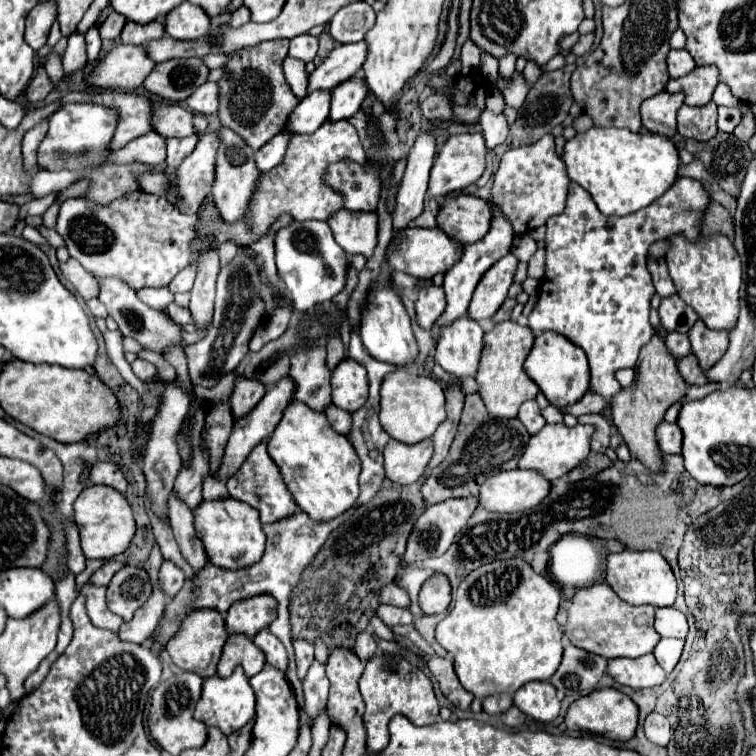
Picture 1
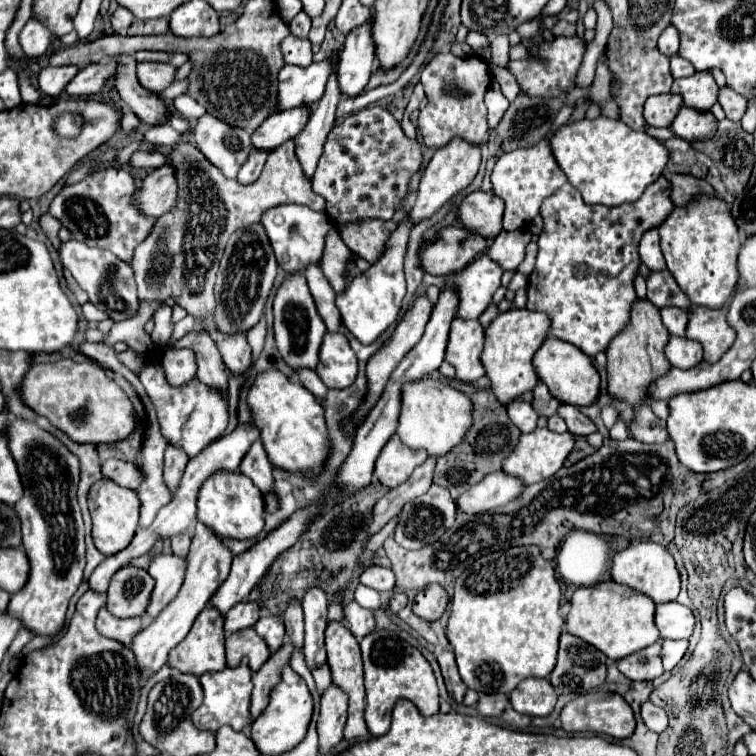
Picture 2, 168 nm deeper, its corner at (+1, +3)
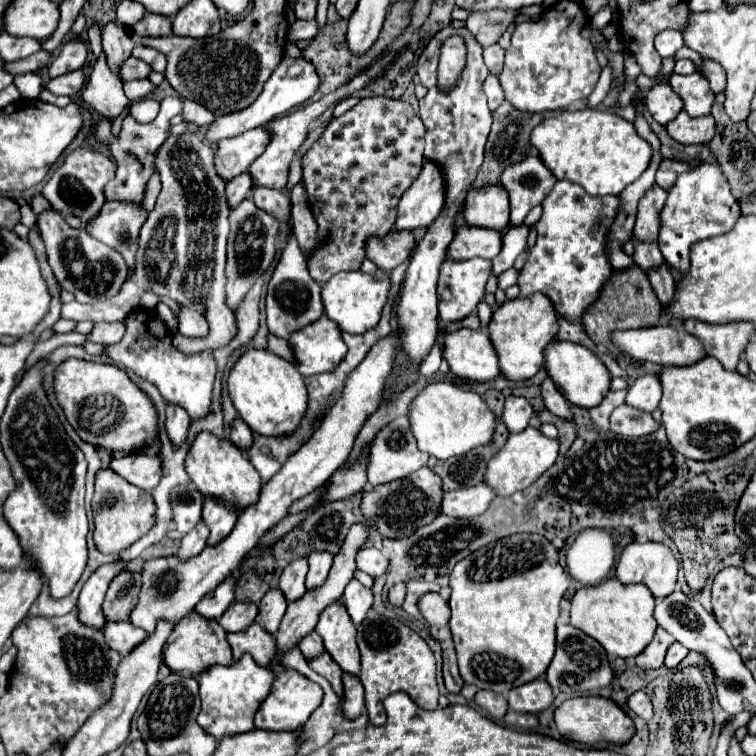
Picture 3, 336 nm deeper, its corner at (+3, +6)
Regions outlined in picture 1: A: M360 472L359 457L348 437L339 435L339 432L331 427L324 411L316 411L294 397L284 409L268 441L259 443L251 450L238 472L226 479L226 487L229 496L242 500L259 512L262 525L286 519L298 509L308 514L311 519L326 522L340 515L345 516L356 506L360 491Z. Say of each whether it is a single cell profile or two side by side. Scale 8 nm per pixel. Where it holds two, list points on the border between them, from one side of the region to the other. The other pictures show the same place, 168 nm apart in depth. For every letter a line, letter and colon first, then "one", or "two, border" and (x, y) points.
A: two, border (266, 441), (268, 455), (277, 466), (282, 482), (298, 508)

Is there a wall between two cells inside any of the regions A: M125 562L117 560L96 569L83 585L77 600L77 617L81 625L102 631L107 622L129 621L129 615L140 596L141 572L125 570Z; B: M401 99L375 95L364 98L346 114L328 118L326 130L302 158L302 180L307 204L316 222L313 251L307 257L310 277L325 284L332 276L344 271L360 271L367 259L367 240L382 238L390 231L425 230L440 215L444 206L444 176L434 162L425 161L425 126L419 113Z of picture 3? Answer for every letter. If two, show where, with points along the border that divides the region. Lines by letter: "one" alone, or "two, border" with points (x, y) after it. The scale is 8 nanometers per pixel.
A: two, border (124, 570), (122, 569), (109, 582), (105, 591), (101, 611), (106, 620)
B: two, border (425, 161), (413, 182), (399, 197), (394, 229)

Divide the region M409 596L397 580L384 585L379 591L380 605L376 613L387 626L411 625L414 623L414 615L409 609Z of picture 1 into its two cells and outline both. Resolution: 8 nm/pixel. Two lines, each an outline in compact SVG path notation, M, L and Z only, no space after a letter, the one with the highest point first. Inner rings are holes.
M397 580L384 585L379 591L379 600L382 604L391 604L395 607L408 608L410 606L409 599L407 592L398 585Z
M380 603L376 613L378 613L379 618L389 627L395 625L411 625L415 619L409 607L395 607L391 604Z

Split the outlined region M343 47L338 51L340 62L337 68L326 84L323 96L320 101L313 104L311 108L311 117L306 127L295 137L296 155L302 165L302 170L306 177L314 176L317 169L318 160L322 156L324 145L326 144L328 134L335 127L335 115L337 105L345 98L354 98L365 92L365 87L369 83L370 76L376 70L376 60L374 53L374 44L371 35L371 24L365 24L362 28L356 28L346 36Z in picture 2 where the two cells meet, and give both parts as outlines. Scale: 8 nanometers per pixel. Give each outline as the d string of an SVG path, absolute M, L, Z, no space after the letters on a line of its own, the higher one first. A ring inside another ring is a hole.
M365 24L362 28L356 28L346 36L343 47L338 51L340 62L337 65L337 84L343 98L354 98L365 92L370 76L376 70L374 44L371 35L371 24Z
M336 70L332 72L320 101L313 104L306 127L295 137L296 155L306 177L314 176L318 160L322 156L328 134L335 127L337 105L343 100L337 84Z

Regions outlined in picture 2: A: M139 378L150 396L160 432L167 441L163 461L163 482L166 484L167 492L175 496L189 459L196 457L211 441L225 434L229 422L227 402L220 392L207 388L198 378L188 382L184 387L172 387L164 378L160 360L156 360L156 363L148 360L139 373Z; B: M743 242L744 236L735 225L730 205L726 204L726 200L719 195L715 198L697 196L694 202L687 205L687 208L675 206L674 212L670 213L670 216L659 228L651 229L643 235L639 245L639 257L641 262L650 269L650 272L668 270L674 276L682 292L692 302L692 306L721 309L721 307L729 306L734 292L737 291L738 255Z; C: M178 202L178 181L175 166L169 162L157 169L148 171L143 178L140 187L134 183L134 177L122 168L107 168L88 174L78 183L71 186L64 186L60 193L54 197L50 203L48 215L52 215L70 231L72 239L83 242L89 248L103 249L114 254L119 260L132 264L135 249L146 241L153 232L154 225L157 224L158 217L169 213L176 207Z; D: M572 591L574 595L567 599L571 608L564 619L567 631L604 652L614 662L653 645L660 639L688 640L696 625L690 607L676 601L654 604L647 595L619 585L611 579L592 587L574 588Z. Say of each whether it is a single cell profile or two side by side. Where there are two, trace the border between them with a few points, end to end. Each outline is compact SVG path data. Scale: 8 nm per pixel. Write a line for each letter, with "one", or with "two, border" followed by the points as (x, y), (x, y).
A: two, border (167, 445), (177, 447), (189, 458)
B: two, border (657, 228), (659, 246), (667, 269)
C: two, border (139, 187), (135, 194), (136, 204), (143, 212), (157, 217)
D: two, border (655, 604), (654, 623), (661, 638)

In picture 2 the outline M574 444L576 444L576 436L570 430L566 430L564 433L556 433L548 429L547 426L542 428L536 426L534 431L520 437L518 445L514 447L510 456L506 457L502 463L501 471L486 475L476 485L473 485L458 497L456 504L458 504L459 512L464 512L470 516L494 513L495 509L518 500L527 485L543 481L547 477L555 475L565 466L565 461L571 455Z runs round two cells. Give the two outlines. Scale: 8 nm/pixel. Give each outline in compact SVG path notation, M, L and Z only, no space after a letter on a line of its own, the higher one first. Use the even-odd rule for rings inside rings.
M536 426L534 431L520 437L518 445L502 463L502 471L521 478L526 486L538 483L551 475L555 475L565 466L565 461L571 455L574 444L576 444L576 436L570 430L556 433L548 429L547 426L542 428Z
M502 470L495 471L462 493L456 504L459 512L470 516L494 513L495 509L518 500L526 487L521 478L504 473Z

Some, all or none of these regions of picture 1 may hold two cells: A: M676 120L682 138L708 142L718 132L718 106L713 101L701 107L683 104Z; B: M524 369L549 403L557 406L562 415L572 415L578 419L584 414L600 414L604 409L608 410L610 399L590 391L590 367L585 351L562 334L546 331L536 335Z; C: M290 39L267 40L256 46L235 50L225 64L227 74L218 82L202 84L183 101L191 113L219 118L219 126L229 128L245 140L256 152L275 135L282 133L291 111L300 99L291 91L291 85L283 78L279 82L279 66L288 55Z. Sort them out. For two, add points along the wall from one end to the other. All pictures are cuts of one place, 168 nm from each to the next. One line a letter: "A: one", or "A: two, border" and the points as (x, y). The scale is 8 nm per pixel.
A: one
B: two, border (590, 392), (574, 403), (565, 405), (560, 409)
C: two, border (217, 83), (218, 108), (215, 116)

